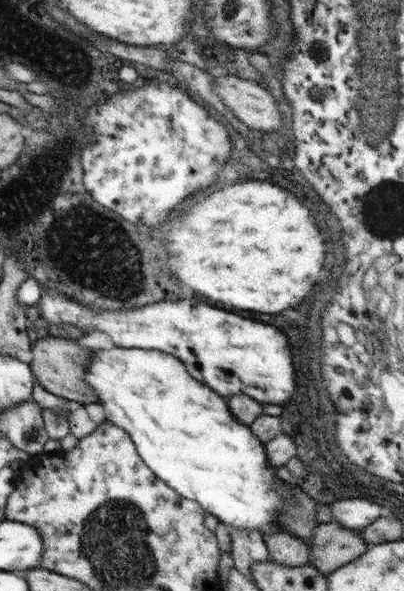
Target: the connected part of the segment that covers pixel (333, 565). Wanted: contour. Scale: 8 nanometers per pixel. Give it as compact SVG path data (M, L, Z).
M326 522L314 527L308 550L310 559L308 565L316 567L323 575L331 573L334 569L342 567L350 561L365 553L369 547L363 543L364 539L359 530L344 528L339 522Z

